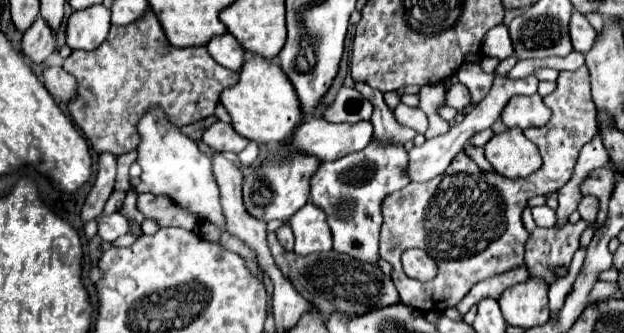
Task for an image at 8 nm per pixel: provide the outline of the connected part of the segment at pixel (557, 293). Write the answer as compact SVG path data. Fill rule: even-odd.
M579 248L575 258L573 258L573 262L571 262L571 266L569 266L567 276L563 276L563 278L559 278L557 282L551 284L551 288L549 288L549 308L551 308L551 314L555 314L555 312L559 312L559 308L563 308L563 300L565 300L567 292L571 290L577 274L579 274L579 270L583 266L583 260L585 260L585 250Z

